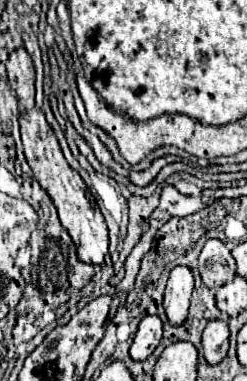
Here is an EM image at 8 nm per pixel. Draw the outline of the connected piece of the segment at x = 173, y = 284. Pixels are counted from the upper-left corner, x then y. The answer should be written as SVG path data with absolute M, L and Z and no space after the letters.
M176 265L168 275L166 293L164 293L164 309L172 325L180 325L186 319L192 289L194 289L192 271L184 265Z

